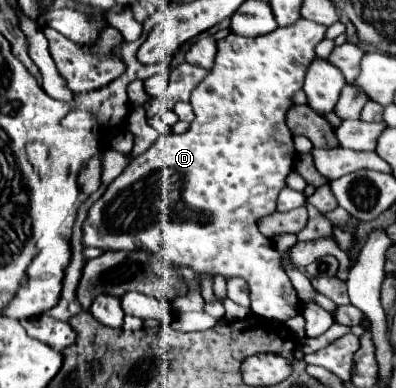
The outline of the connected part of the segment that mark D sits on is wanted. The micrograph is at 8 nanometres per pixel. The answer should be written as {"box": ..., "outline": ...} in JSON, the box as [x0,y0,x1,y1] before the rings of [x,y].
{"box":[83,18,325,322],"outline":[[[299,18],[299,22],[277,28],[265,36],[239,38],[229,34],[219,40],[213,70],[191,94],[195,120],[189,132],[161,136],[147,152],[135,156],[131,164],[109,184],[83,224],[83,244],[105,250],[147,250],[177,266],[191,266],[197,274],[243,276],[251,288],[251,310],[263,318],[287,322],[301,314],[301,300],[279,264],[273,240],[257,230],[257,222],[277,208],[277,196],[293,170],[295,146],[285,124],[293,94],[303,88],[315,46],[325,38],[325,26]]]}

